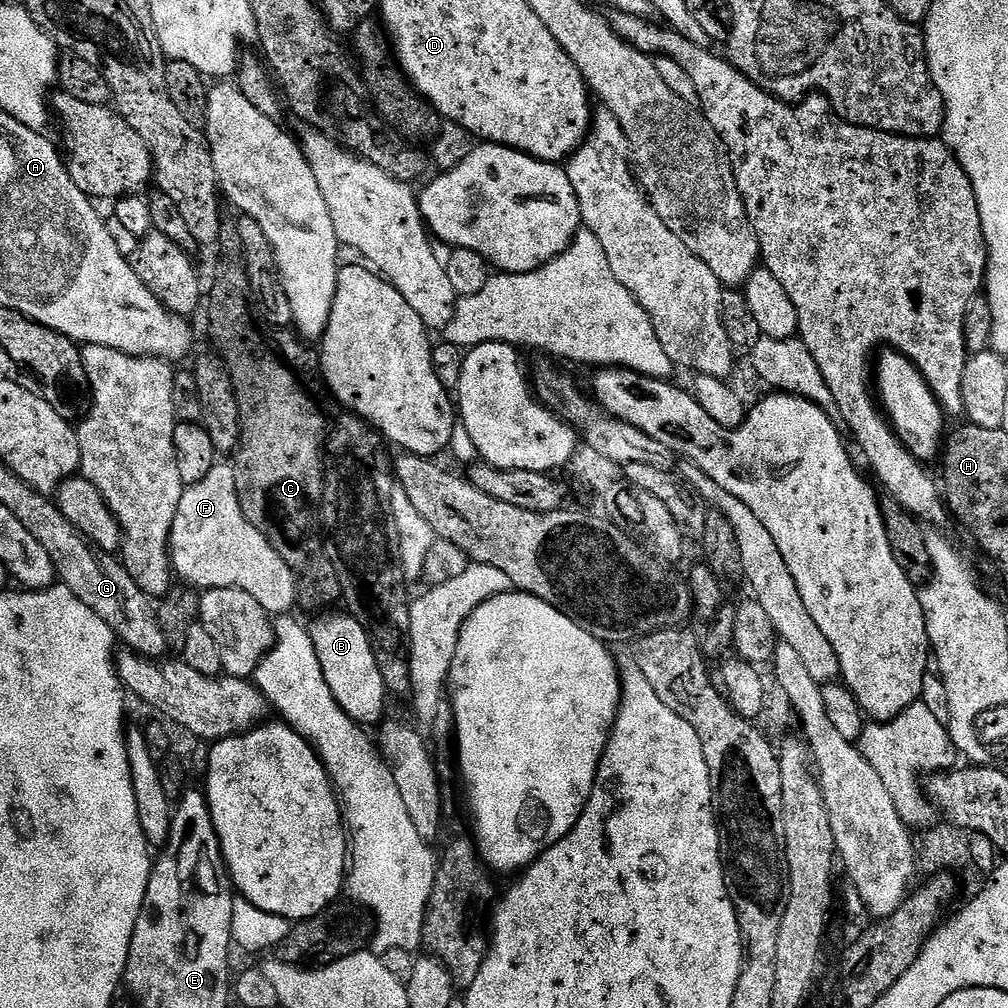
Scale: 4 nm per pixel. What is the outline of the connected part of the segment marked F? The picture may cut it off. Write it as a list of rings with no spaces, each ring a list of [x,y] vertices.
[[[214,463],[200,482],[185,487],[182,502],[178,502],[178,514],[174,514],[168,553],[172,556],[173,573],[188,583],[185,585],[200,590],[228,587],[246,591],[276,618],[297,607],[296,576],[282,562],[274,546],[242,514],[231,463]]]

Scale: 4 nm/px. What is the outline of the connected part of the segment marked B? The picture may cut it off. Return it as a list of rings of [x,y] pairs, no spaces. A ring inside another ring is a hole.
[[[340,610],[325,611],[313,619],[317,619],[313,624],[309,623],[307,625],[310,638],[314,642],[314,654],[318,654],[318,662],[322,662],[322,674],[326,674],[326,686],[330,686],[330,694],[334,694],[338,706],[342,706],[342,710],[353,722],[361,726],[379,725],[386,716],[384,714],[386,689],[382,682],[382,674],[378,674],[378,662],[374,658],[372,637],[347,611],[336,611]]]

